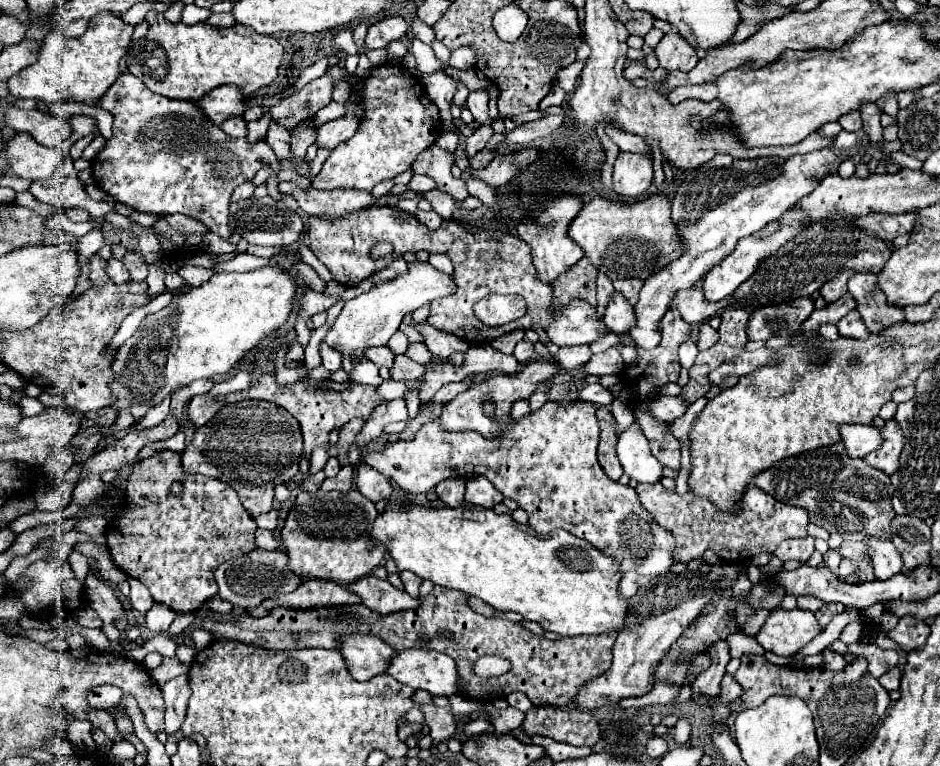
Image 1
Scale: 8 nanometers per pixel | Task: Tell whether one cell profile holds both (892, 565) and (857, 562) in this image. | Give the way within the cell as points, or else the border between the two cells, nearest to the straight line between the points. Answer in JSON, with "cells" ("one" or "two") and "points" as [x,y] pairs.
{"cells":"two","points":[[864,541],[866,543],[865,553],[866,556],[870,557],[870,564],[873,564],[873,573],[875,579]]}

